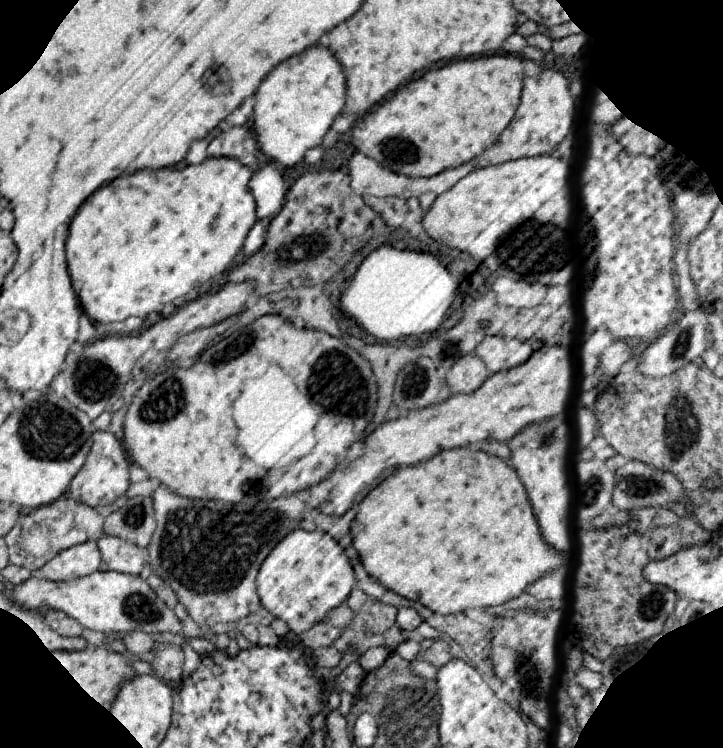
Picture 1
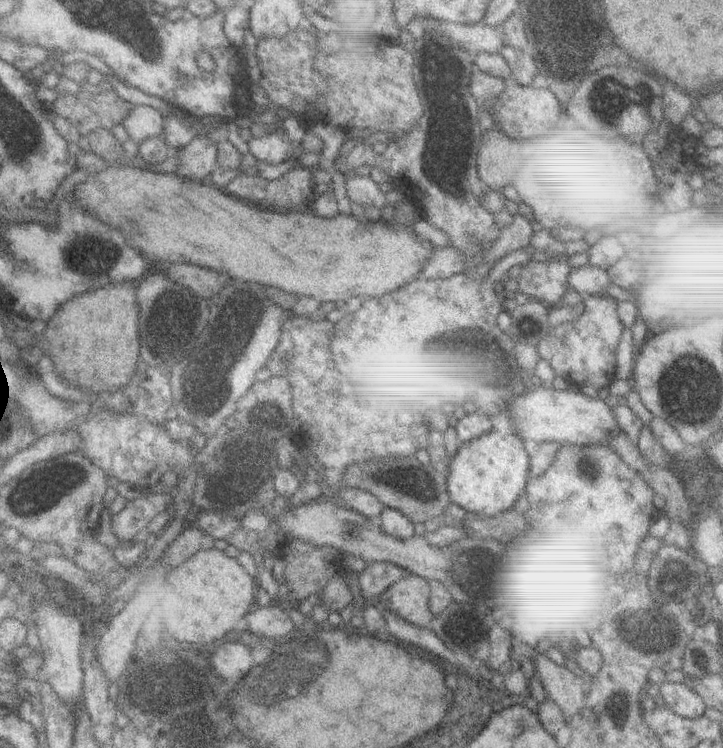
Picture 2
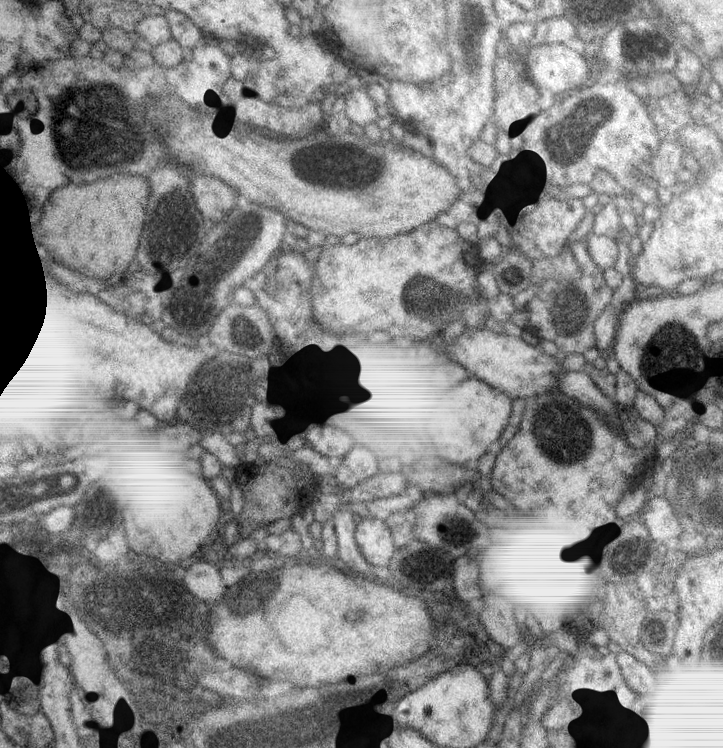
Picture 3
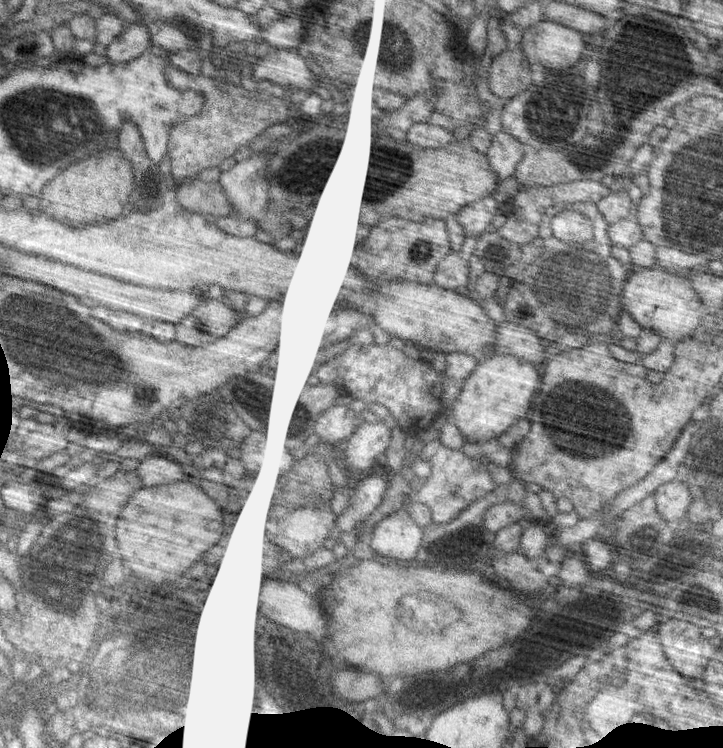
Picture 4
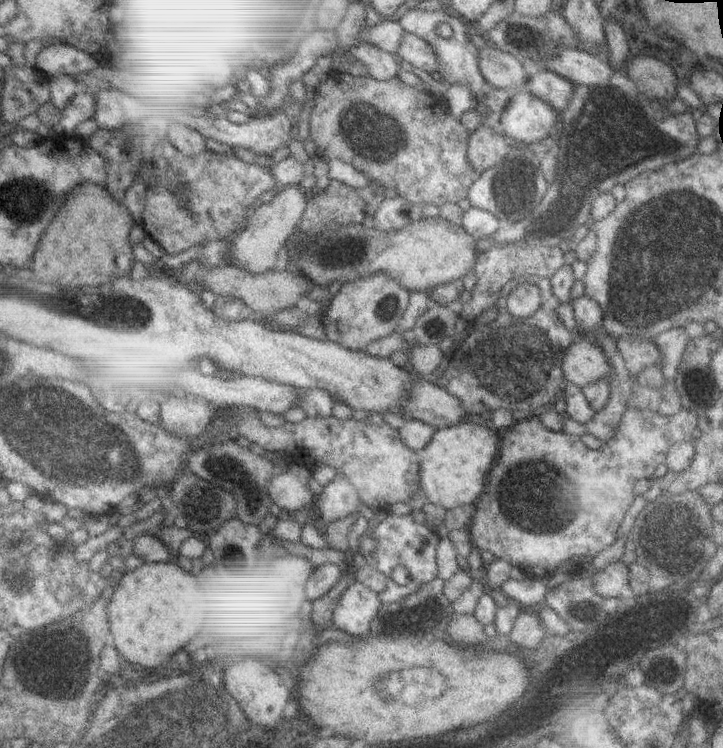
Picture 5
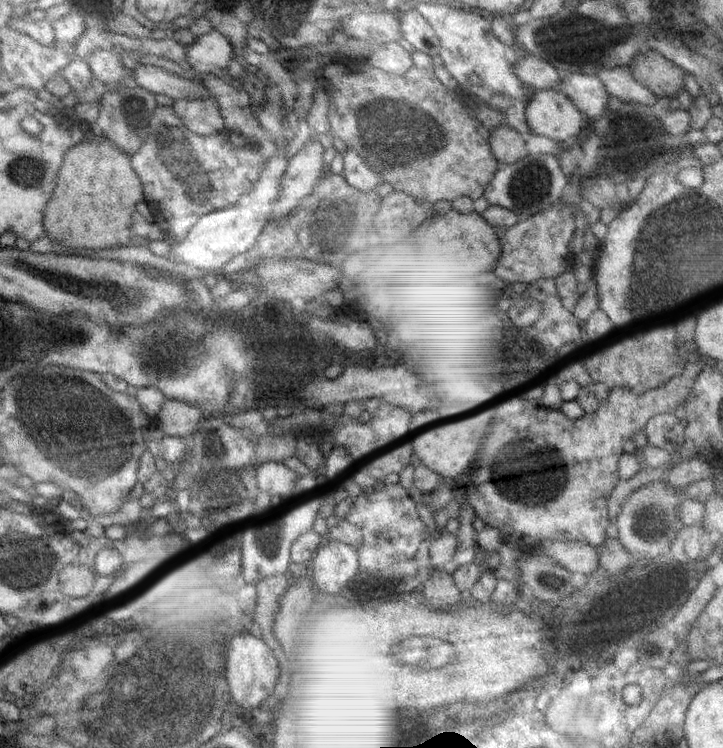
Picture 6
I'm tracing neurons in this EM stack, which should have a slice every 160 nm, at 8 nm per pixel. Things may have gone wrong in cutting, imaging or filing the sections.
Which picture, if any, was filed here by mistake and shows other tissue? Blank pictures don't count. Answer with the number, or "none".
1

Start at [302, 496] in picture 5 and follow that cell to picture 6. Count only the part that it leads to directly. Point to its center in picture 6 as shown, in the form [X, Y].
[275, 478]

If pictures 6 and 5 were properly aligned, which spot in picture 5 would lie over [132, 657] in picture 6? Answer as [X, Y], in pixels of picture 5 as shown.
[155, 703]

